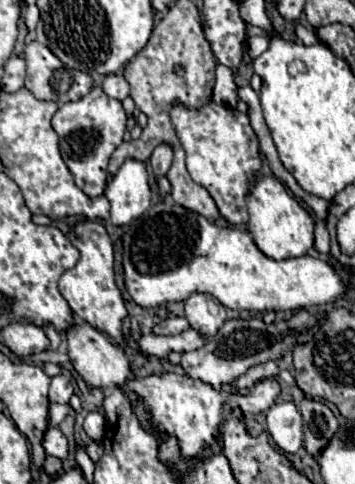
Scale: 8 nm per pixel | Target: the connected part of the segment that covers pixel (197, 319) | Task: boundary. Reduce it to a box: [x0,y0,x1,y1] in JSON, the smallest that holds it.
[185,294,227,336]

